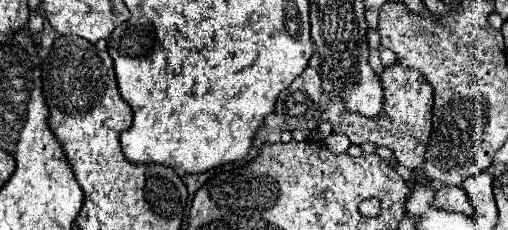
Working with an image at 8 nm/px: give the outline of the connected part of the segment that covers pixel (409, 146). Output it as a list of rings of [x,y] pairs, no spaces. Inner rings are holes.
[[[399,62],[385,66],[379,74],[385,98],[385,116],[381,118],[365,118],[361,114],[353,114],[345,110],[341,98],[331,98],[325,110],[321,112],[321,120],[333,126],[333,132],[345,134],[353,144],[361,146],[363,142],[373,142],[377,146],[387,146],[399,164],[405,168],[417,170],[423,166],[423,154],[429,144],[431,134],[431,110],[433,110],[433,86],[419,74],[415,68],[405,68]]]

